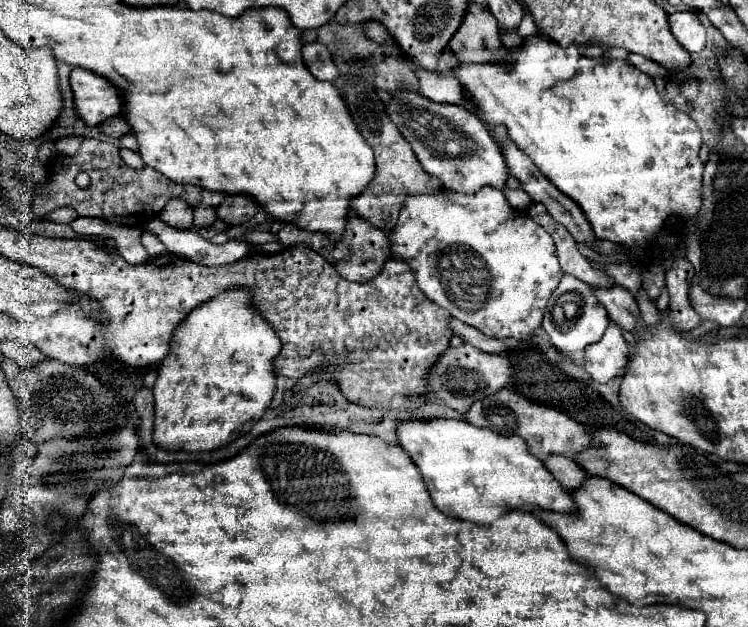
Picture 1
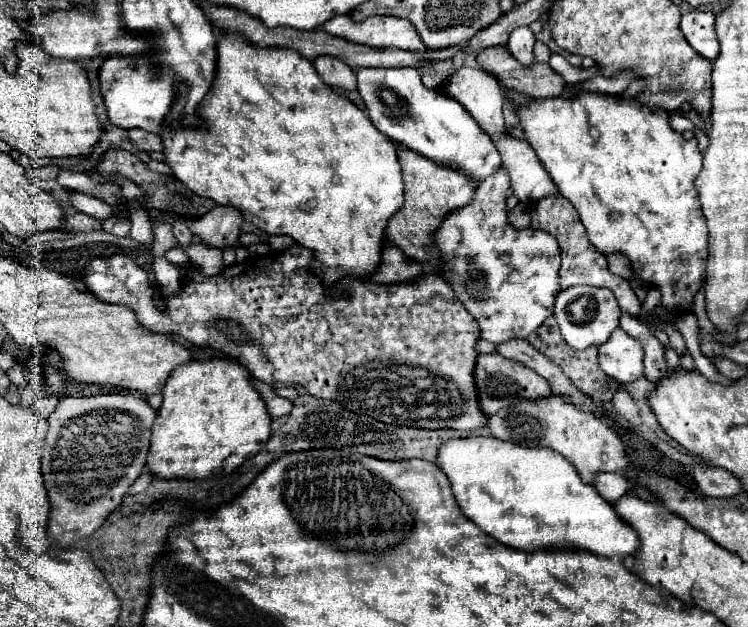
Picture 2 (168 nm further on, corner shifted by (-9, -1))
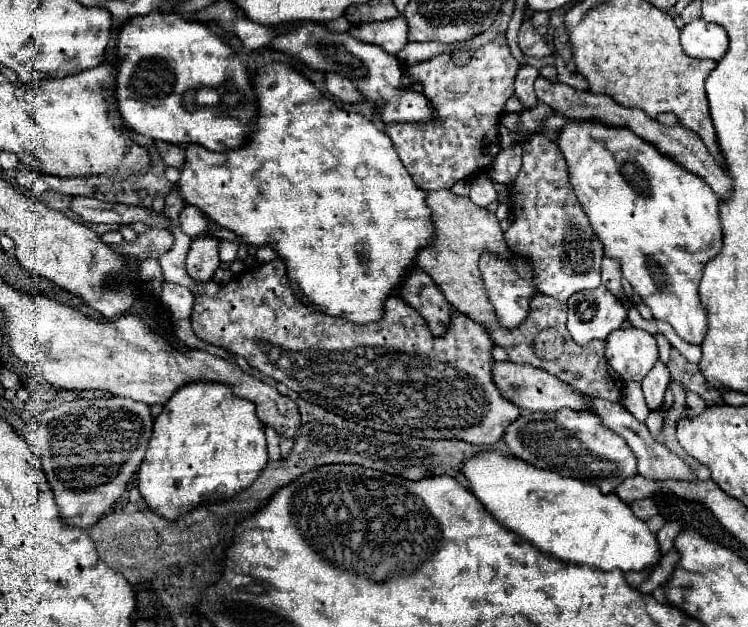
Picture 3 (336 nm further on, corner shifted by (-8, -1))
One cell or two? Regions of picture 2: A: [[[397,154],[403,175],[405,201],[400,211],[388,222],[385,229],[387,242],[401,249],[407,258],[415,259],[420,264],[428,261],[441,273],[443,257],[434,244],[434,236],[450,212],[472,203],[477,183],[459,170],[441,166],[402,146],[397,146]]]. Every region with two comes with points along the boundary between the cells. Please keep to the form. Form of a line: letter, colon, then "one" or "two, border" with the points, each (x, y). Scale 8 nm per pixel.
A: one

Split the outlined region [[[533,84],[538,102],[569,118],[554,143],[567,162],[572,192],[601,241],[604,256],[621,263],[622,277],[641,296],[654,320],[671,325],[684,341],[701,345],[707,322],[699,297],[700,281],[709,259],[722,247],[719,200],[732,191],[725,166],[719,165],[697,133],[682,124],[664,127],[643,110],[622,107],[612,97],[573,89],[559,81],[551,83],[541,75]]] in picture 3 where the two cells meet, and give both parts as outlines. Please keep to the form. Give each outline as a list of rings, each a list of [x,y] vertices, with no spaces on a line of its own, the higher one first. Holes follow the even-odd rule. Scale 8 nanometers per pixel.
[[[539,75],[533,82],[534,92],[538,102],[548,105],[550,108],[569,120],[595,120],[601,121],[614,127],[626,127],[631,129],[638,137],[655,145],[660,153],[671,157],[676,164],[682,165],[682,168],[699,175],[713,189],[719,200],[728,198],[732,191],[732,180],[728,176],[725,166],[719,165],[715,156],[709,152],[703,139],[699,138],[697,133],[687,129],[684,125],[675,125],[674,127],[664,127],[656,119],[651,119],[643,110],[637,108],[626,108],[618,105],[612,97],[590,93],[590,91],[581,91],[573,89],[565,83],[559,81],[551,83],[549,79]]]
[[[569,120],[556,136],[554,143],[567,162],[572,192],[602,243],[604,256],[621,263],[622,277],[641,296],[654,320],[671,325],[684,341],[701,345],[707,322],[706,310],[699,297],[700,281],[709,259],[722,247],[723,238],[717,194],[699,175],[676,164],[629,128],[595,120]]]

